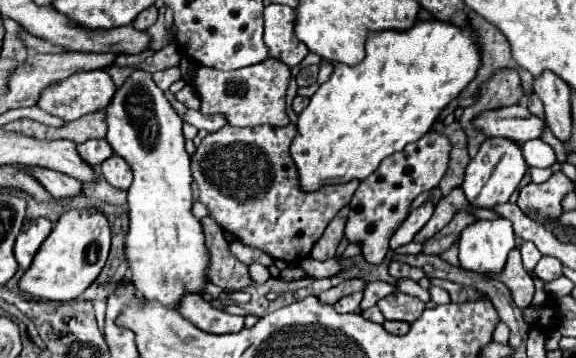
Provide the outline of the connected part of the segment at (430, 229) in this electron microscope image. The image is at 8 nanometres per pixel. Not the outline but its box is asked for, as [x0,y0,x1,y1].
[413,187,497,243]

